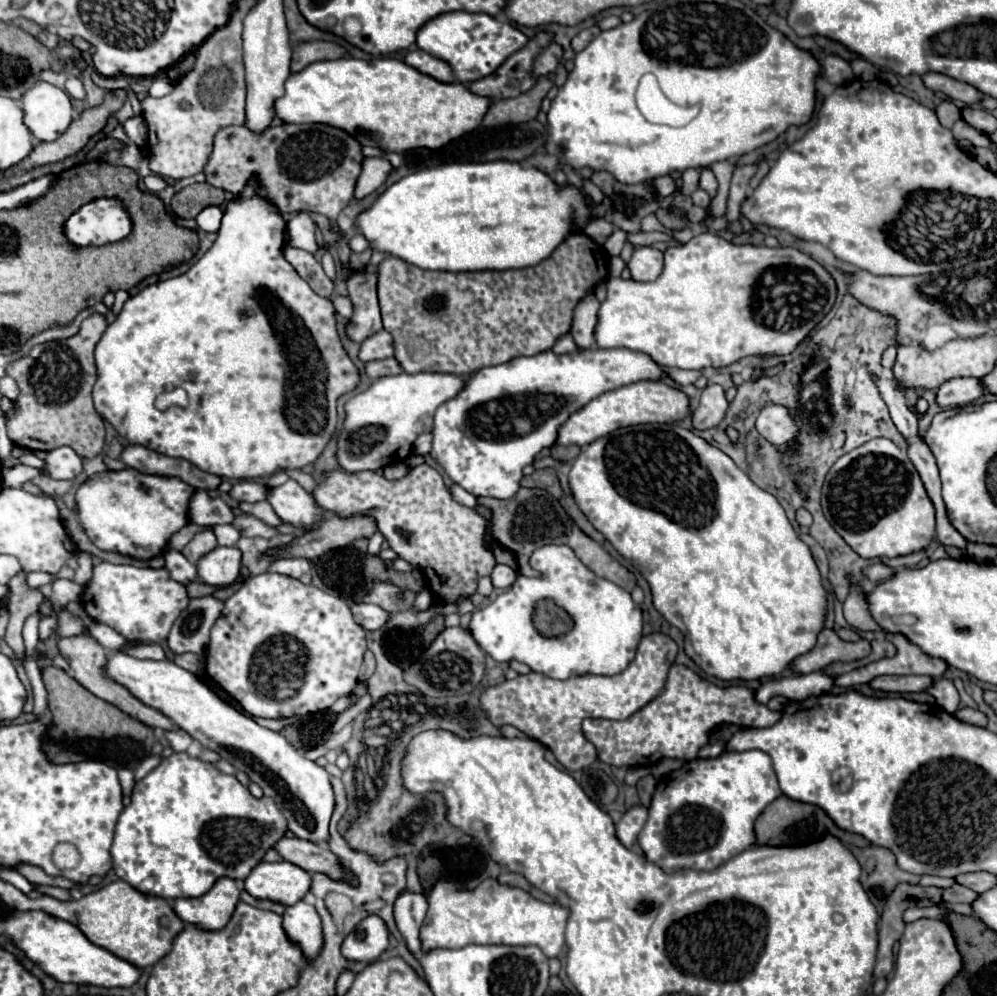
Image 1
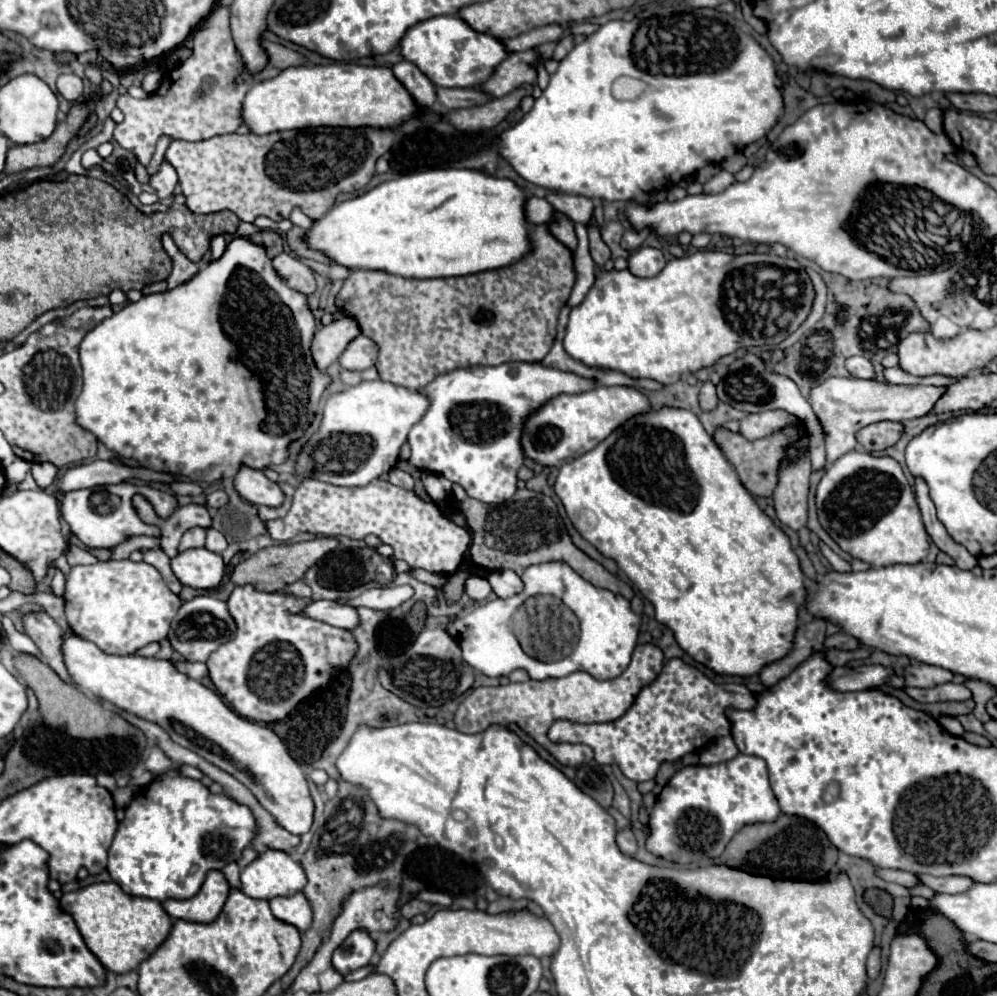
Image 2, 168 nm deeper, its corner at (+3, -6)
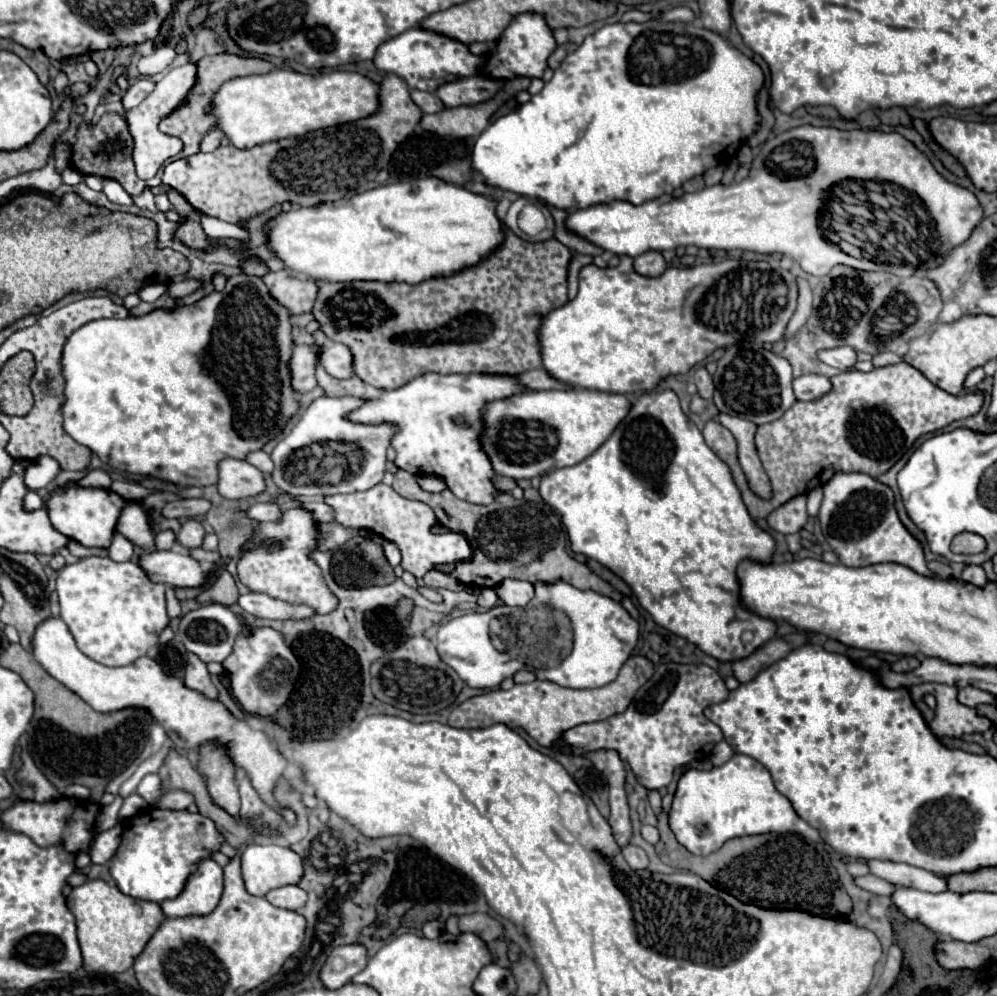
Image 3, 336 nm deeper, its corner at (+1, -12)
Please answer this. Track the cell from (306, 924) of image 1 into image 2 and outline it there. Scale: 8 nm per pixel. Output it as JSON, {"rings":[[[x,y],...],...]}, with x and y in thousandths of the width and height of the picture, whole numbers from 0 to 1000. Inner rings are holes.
{"rings":[[[300,896],[290,902],[274,902],[272,906],[274,920],[282,926],[290,926],[292,930],[298,930],[300,936],[310,934],[312,930],[312,914],[310,914],[310,904]]]}

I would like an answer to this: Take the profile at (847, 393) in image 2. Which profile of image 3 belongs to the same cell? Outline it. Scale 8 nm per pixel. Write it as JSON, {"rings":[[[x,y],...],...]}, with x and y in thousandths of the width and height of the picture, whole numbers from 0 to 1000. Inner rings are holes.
{"rings":[[[805,376],[795,380],[795,394],[799,402],[819,402],[834,392],[831,380],[823,376]]]}

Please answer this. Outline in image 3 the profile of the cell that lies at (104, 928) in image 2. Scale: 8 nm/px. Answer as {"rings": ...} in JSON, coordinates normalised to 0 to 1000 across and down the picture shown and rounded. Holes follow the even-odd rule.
{"rings":[[[89,884],[71,894],[67,910],[77,922],[77,942],[83,958],[83,972],[99,978],[119,978],[133,970],[155,932],[165,924],[157,906],[125,900],[105,884]]]}

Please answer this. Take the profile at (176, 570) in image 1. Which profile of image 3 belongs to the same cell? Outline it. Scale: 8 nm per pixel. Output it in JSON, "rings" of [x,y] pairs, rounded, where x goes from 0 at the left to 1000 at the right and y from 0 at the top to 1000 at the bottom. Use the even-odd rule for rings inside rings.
{"rings":[[[172,532],[155,536],[155,550],[157,552],[172,552],[174,546],[176,546],[176,536]]]}

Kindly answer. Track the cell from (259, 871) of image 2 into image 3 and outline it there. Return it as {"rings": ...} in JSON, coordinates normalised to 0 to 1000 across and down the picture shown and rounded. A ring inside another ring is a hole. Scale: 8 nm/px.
{"rings":[[[252,845],[242,855],[242,878],[252,898],[266,900],[274,892],[298,888],[304,880],[304,867],[292,851]]]}

